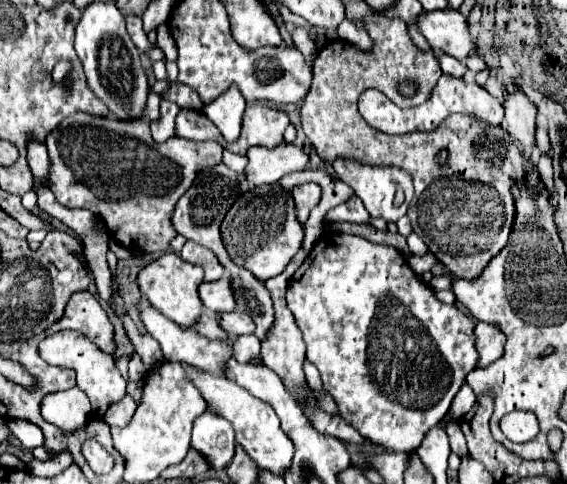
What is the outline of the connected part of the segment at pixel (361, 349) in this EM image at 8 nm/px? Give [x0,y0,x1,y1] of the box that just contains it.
[287,232,479,452]

